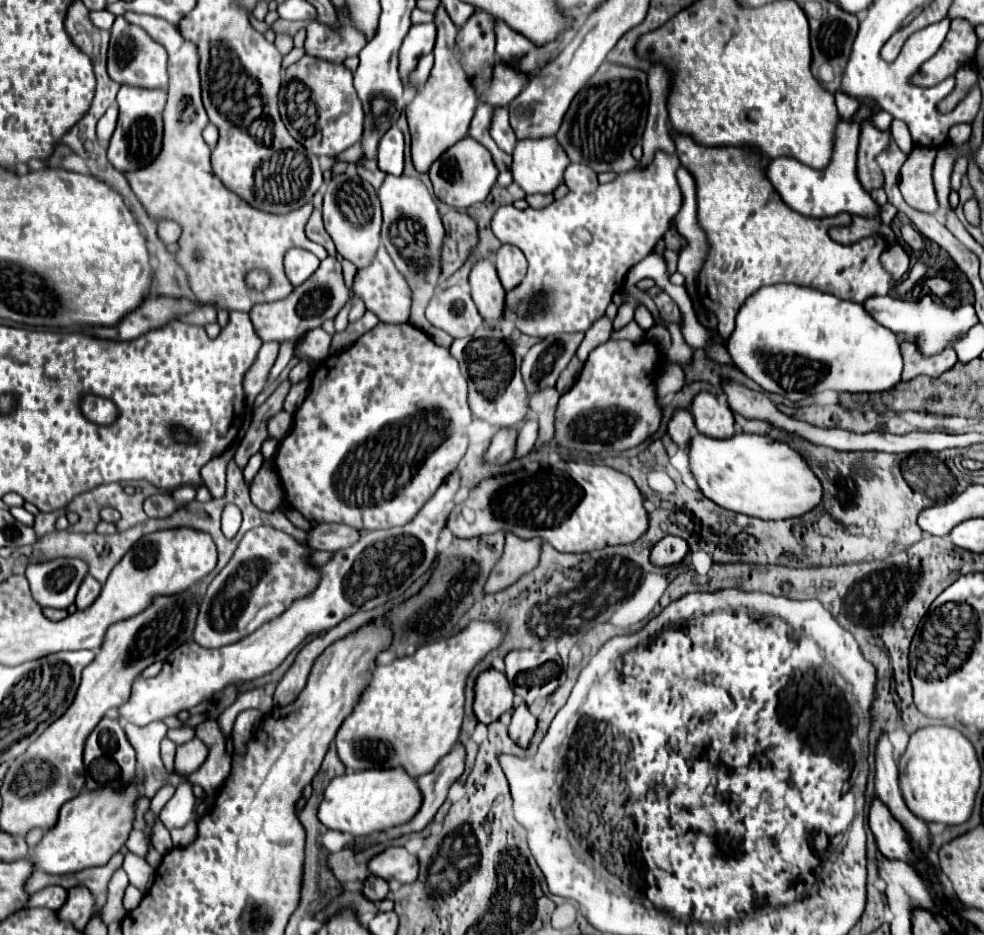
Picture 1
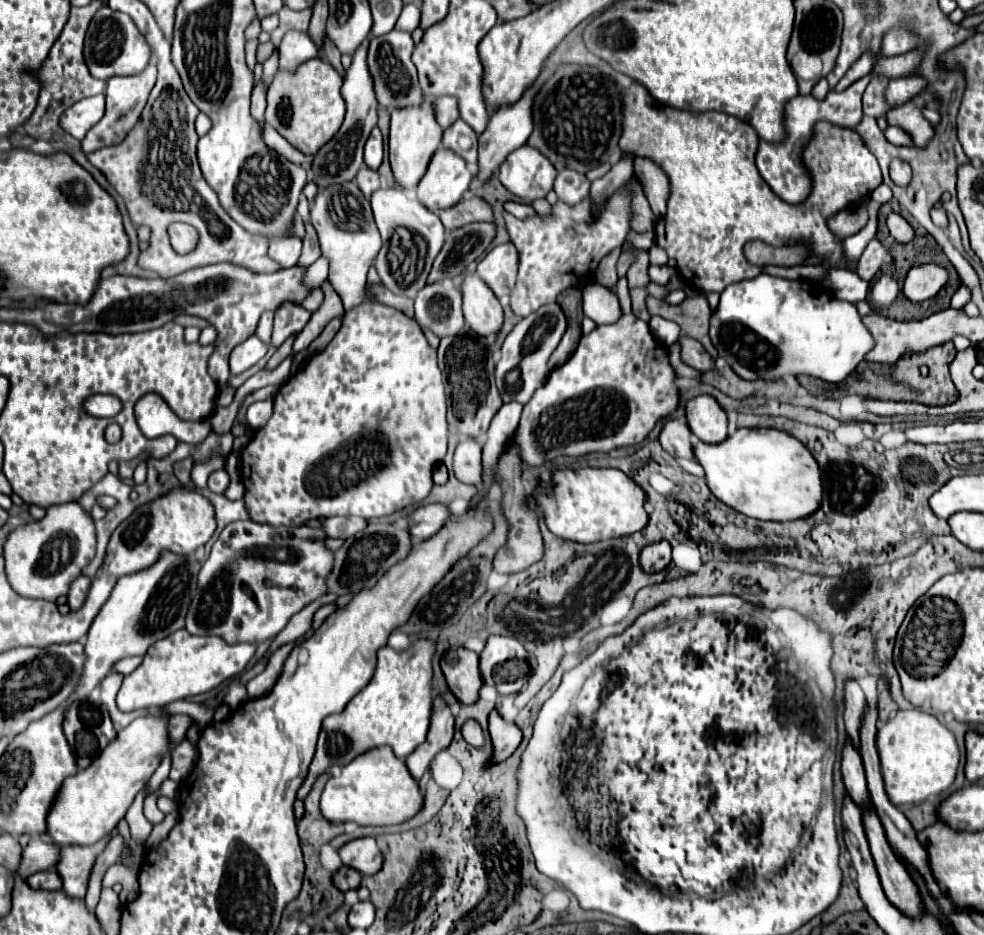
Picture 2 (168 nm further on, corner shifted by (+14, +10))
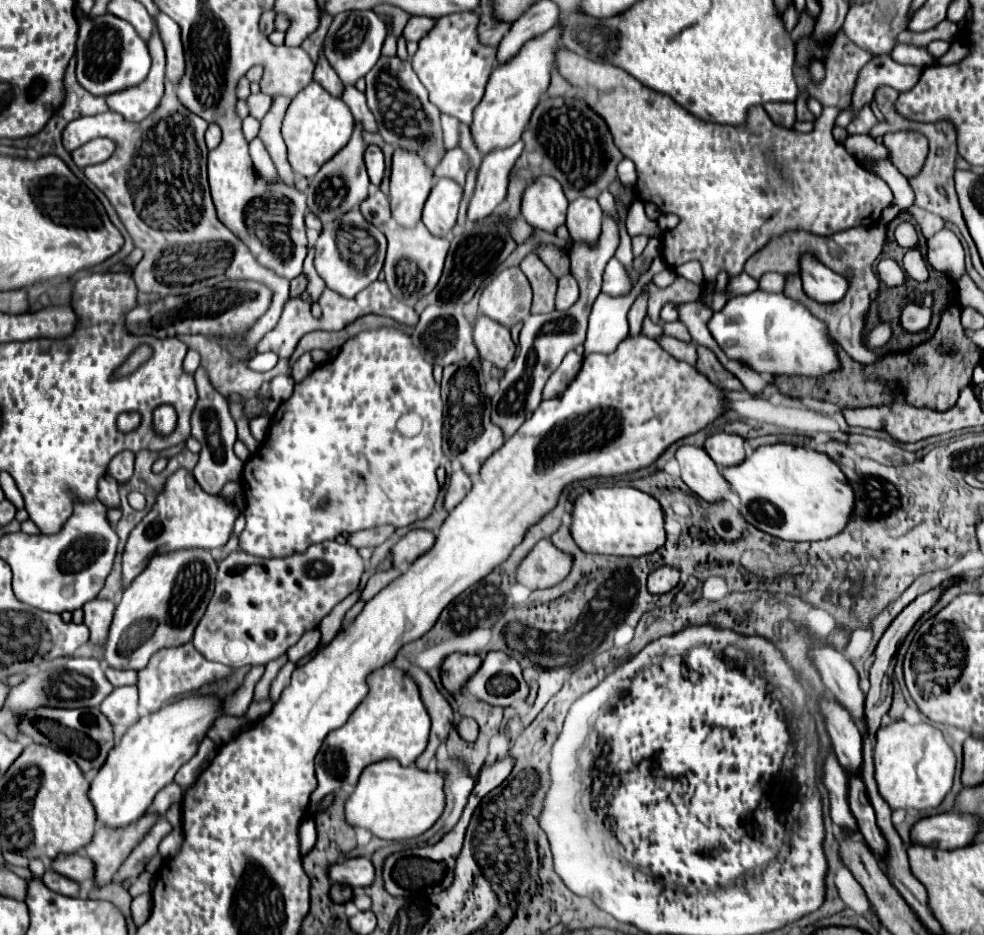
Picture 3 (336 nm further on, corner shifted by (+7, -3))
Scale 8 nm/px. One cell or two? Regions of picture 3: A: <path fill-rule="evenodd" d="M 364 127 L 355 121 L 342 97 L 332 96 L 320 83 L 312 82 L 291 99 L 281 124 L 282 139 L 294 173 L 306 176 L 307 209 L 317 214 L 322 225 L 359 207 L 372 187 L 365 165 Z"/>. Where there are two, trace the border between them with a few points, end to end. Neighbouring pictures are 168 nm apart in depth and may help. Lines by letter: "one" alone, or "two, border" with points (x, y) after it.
A: two, border (355, 121), (349, 140), (306, 180)

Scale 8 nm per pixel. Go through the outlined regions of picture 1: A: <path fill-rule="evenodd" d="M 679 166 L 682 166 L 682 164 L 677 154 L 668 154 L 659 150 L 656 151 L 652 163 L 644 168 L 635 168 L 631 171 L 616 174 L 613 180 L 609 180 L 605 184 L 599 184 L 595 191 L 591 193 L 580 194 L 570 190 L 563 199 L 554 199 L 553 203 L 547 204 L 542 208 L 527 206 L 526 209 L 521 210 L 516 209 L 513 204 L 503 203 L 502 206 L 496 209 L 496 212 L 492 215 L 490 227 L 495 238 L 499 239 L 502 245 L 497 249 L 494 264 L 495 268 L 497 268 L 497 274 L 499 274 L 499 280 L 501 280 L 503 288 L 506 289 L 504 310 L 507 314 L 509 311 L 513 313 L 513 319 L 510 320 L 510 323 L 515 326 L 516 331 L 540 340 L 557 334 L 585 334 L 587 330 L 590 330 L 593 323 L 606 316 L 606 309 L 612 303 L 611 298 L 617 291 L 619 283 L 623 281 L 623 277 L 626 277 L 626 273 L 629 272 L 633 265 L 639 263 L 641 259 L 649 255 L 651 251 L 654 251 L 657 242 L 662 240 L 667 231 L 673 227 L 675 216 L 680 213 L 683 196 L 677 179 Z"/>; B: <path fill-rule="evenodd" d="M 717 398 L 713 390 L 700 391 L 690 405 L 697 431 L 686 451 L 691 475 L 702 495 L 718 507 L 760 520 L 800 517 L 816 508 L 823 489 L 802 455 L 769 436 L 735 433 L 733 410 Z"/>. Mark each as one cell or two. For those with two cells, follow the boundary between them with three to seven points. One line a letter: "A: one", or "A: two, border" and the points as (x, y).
A: two, border (502, 244), (513, 244), (525, 257), (527, 264), (520, 281), (506, 290)
B: two, border (697, 432), (702, 432), (714, 438), (731, 436), (734, 432)

